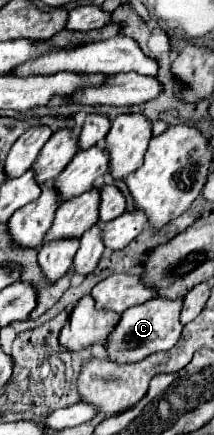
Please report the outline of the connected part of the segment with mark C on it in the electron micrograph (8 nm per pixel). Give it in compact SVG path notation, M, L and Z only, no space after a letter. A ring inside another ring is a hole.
M154 297L142 305L130 307L122 313L118 325L106 339L106 357L114 363L136 363L146 359L148 355L156 351L166 351L174 347L180 339L182 323L180 323L180 311L182 311L182 301L168 301L162 297Z

